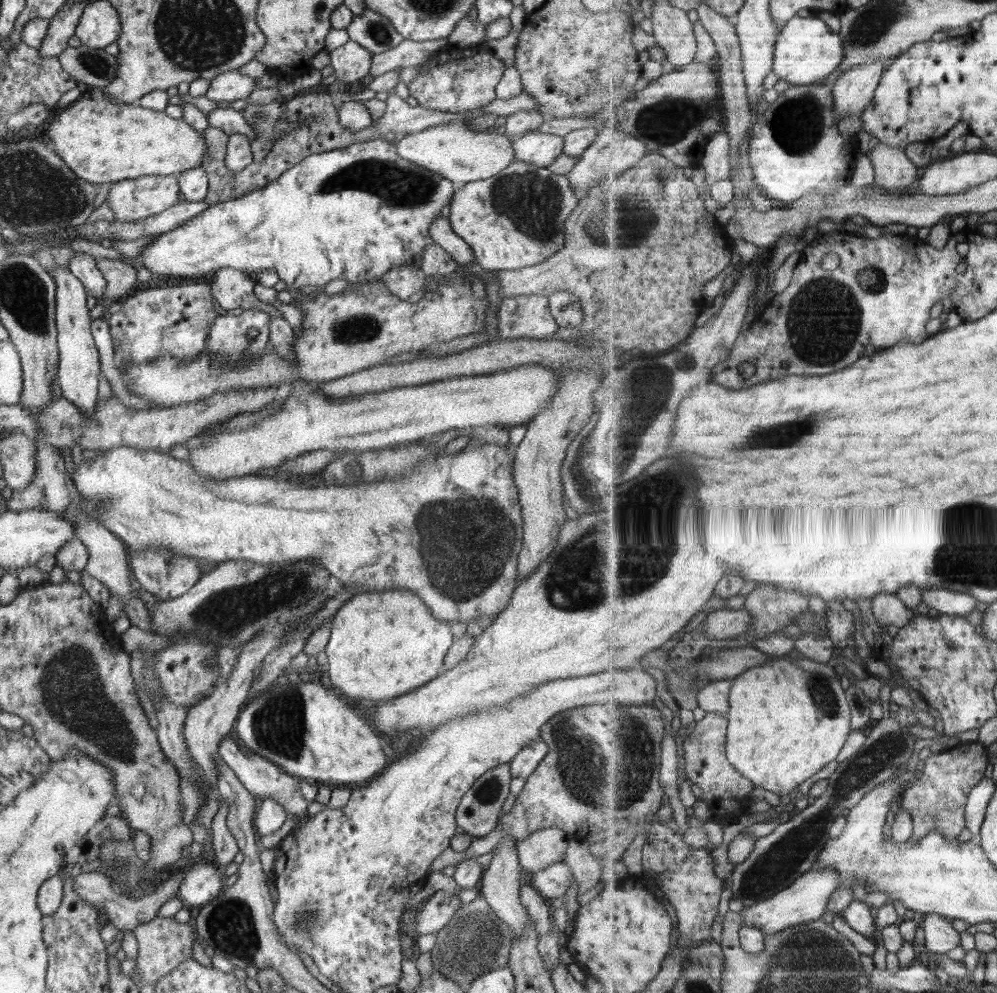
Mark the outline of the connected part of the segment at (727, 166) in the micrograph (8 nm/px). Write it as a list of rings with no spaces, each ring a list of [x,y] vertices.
[[[726,131],[716,132],[706,147],[707,153],[702,164],[706,170],[706,184],[710,190],[713,184],[732,178],[734,170],[732,150],[733,142],[730,133]]]

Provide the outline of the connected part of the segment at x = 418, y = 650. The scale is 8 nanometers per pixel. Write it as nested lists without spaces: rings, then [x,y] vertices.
[[[363,591],[336,611],[331,637],[323,651],[328,654],[332,684],[340,684],[334,688],[350,698],[380,702],[402,696],[436,678],[444,671],[444,657],[453,641],[450,626],[434,618],[412,591]]]

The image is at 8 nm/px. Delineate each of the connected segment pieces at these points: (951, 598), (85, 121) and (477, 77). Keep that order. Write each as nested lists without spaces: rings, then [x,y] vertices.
[[[926,588],[920,591],[926,593],[925,601],[941,614],[972,614],[974,610],[978,610],[981,601],[975,594],[948,588]]]
[[[85,96],[63,108],[48,124],[48,140],[54,151],[81,180],[109,187],[118,181],[140,176],[177,175],[201,166],[207,146],[203,133],[198,133],[185,119],[174,119],[165,111],[142,108],[137,104],[124,104],[108,98]]]
[[[450,44],[423,56],[419,66],[419,74],[408,85],[410,95],[421,107],[449,113],[481,109],[496,101],[495,88],[507,67],[486,45],[458,48]]]

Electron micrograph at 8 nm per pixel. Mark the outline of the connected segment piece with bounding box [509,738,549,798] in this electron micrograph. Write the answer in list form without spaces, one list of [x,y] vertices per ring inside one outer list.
[[[540,738],[530,741],[523,749],[520,749],[520,752],[509,762],[511,773],[510,794],[518,798],[518,794],[526,785],[528,778],[536,771],[539,762],[548,751],[548,745]]]

